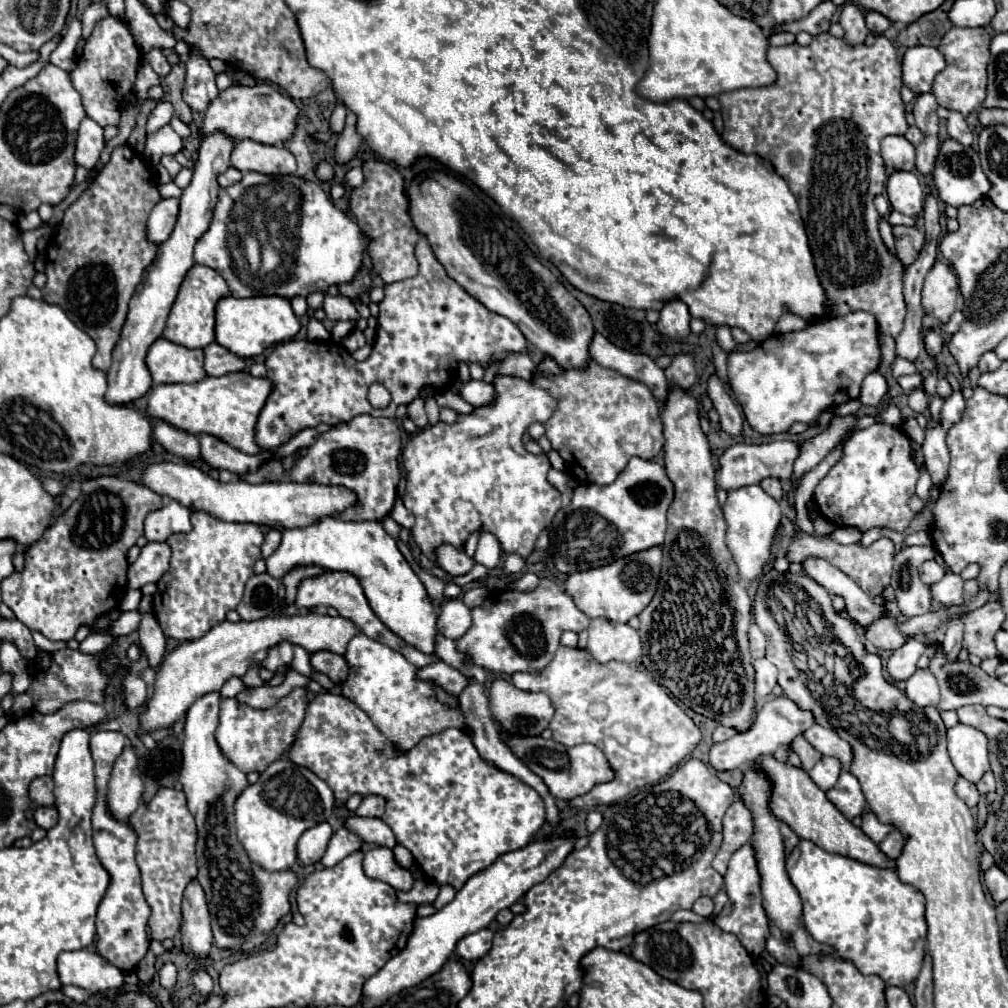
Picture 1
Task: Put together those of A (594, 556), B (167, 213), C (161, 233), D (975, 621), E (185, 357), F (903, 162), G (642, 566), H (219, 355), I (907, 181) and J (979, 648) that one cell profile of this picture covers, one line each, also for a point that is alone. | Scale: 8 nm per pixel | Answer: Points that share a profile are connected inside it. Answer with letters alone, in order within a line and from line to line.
A
B C
D J
E
F
G
H
I

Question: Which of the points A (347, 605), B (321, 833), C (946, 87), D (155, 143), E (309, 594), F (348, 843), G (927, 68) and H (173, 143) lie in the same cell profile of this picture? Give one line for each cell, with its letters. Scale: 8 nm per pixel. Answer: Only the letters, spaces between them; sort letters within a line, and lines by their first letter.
A E
B
C
D H
F
G

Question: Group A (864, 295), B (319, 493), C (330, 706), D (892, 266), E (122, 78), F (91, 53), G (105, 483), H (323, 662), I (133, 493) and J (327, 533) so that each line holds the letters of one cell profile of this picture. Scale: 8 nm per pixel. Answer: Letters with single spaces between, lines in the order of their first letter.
A D
B
C
E F
G I
H
J

